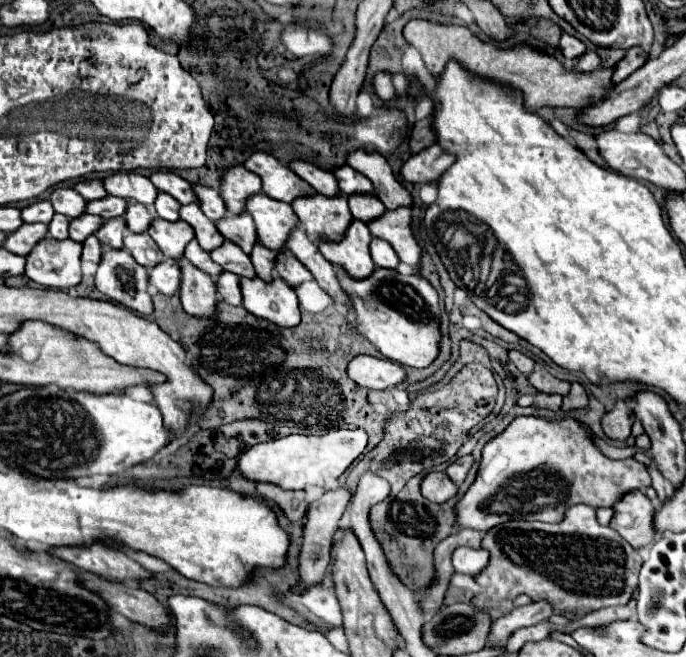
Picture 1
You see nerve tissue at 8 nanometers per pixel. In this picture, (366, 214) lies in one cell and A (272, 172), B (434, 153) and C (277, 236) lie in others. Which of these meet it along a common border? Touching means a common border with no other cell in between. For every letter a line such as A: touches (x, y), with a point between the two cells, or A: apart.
A: apart
B: apart
C: apart

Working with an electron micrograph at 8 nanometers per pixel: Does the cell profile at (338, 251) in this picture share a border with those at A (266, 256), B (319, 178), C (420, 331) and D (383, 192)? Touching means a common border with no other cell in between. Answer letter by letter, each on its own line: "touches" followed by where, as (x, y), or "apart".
A: apart
B: apart
C: touches (354, 278)
D: apart

